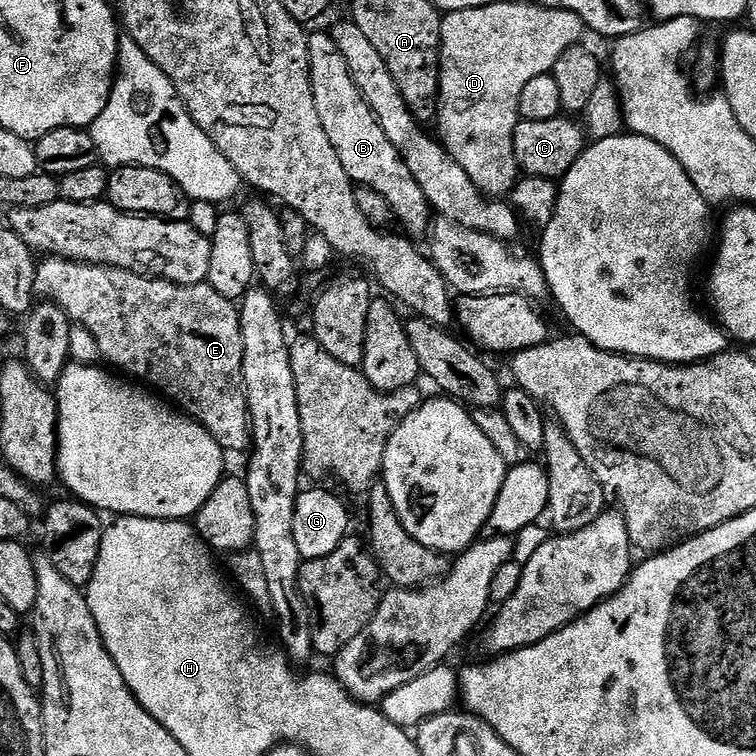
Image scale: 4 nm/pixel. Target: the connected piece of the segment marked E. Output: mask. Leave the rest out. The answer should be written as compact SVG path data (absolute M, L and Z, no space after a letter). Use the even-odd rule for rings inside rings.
M50 256L36 265L36 294L41 301L52 301L66 310L73 324L86 326L86 330L98 338L101 357L109 360L107 363L117 373L143 382L149 389L167 398L184 415L198 421L219 442L225 453L240 452L243 448L245 451L249 447L240 310L233 301L222 298L218 290L206 282L175 284L169 280L158 280L155 276L139 276L130 270L107 268L101 264L79 264L76 260Z

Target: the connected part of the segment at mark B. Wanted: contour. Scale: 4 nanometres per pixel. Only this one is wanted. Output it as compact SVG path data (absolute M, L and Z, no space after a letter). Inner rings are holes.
M313 31L308 37L308 53L314 107L318 110L318 118L322 118L322 130L326 130L330 146L334 146L334 154L338 154L342 162L342 170L346 170L353 185L372 188L382 194L382 198L390 202L393 217L398 224L400 220L401 226L405 228L401 229L409 237L423 237L429 231L433 210L426 194L422 194L422 186L414 182L410 166L402 162L398 150L390 138L386 138L382 126L378 126L378 118L374 118L366 98L362 98L350 74L350 66L346 66L346 58L342 58L342 50L338 50L334 38L327 31Z

